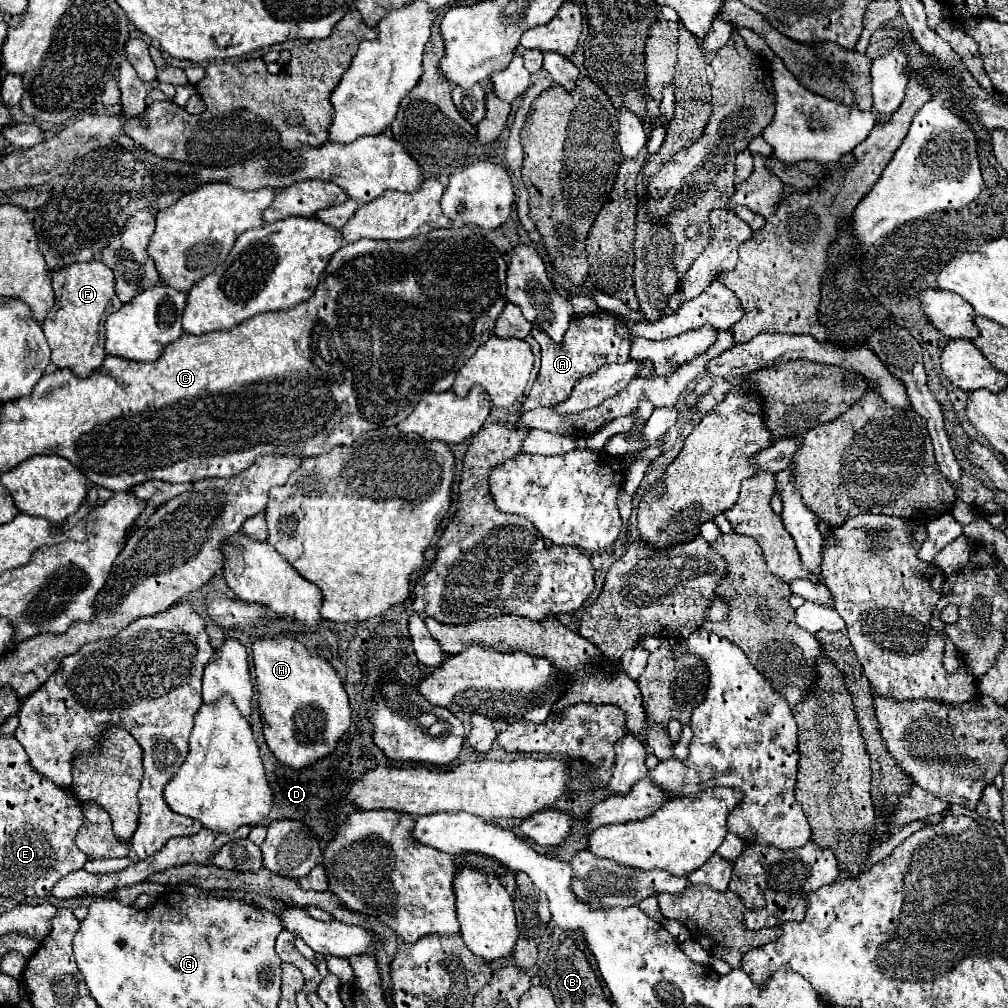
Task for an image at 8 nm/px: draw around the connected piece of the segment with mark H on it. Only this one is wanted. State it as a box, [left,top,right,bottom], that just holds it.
[252,636,350,770]

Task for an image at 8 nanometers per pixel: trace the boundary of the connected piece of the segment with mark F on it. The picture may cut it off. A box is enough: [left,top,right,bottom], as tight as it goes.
[44,260,122,378]

